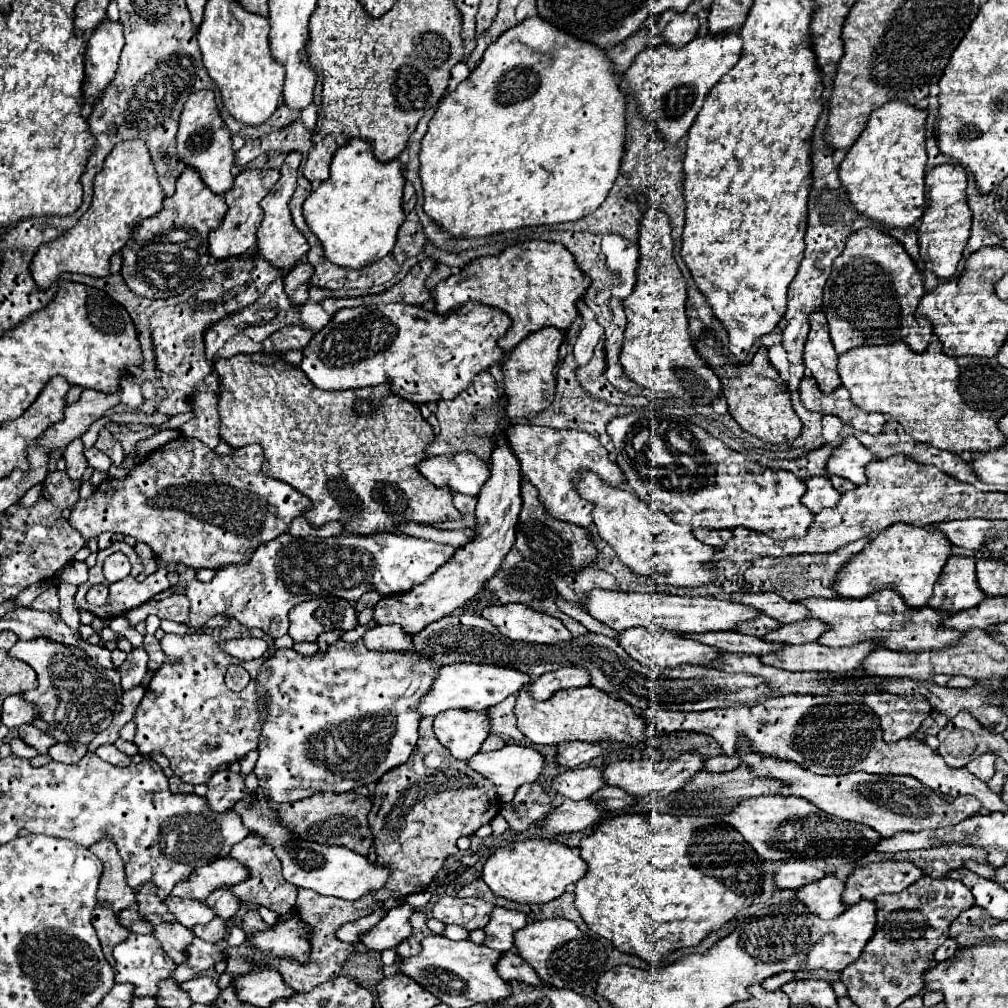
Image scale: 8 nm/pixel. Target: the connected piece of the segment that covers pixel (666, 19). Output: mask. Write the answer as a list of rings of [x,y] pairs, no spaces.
[[[673,10],[663,12],[655,24],[661,32],[663,42],[671,48],[681,48],[691,42],[699,32],[699,22],[691,14],[677,14]]]

